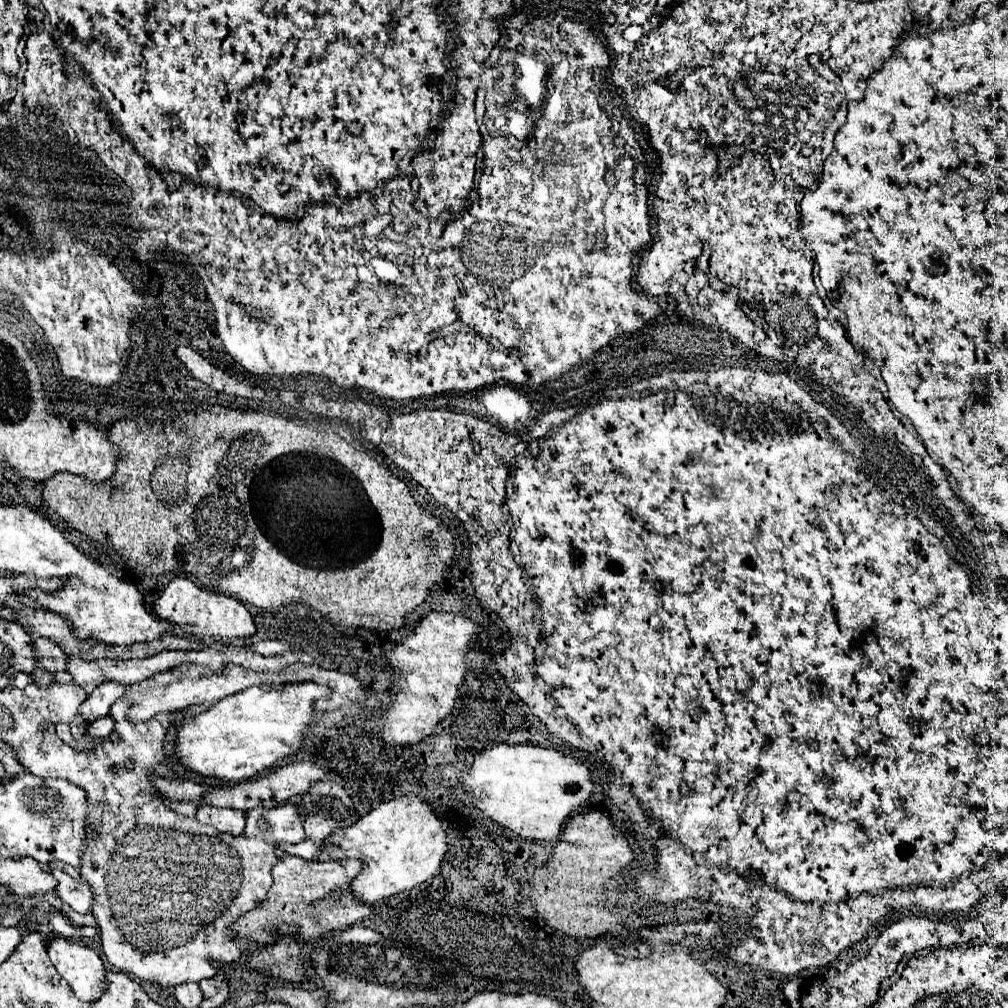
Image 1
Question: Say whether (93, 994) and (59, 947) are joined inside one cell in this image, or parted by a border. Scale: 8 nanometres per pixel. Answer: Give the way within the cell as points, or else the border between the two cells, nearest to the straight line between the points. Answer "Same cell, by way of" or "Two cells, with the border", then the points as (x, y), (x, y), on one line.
Same cell, by way of (74, 963)

